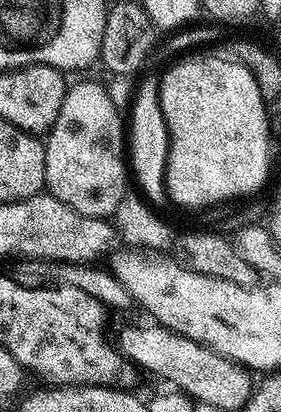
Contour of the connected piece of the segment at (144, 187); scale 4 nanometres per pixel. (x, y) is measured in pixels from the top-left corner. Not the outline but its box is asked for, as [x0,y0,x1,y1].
[127,74,168,208]

